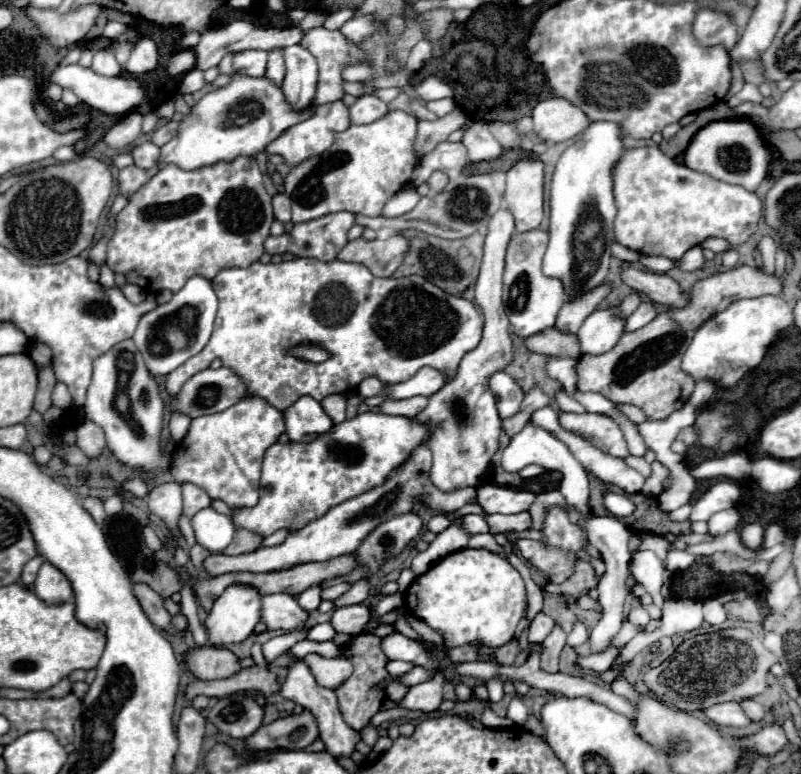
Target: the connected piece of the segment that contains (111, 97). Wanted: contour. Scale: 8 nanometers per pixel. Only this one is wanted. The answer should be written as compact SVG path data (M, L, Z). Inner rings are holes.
M71 64L71 66L59 66L53 74L51 74L51 82L59 84L61 88L69 88L73 90L81 102L85 102L87 106L95 108L95 110L101 110L105 114L127 114L135 108L141 106L143 98L145 98L145 92L143 88L139 86L137 80L133 78L123 78L123 76L113 76L113 78L105 78L105 76L99 76L95 74L91 68L83 68L79 64Z

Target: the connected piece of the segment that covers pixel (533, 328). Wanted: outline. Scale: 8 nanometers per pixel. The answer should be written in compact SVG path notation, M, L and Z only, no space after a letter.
M529 230L523 234L515 234L507 248L507 266L503 280L503 306L511 324L511 330L519 338L529 338L545 328L555 324L557 312L565 302L563 284L555 278L547 278L541 272L541 260L545 254L549 234L545 230Z

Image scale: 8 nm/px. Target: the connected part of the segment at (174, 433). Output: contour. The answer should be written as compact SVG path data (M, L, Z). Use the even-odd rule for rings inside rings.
M177 410L171 414L169 430L171 430L171 438L175 444L179 444L181 438L185 438L185 434L189 432L189 424L191 424L191 418L187 414L181 414Z

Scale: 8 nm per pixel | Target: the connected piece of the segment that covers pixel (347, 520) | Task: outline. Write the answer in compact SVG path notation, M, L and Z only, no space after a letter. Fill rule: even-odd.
M425 444L417 446L413 454L399 466L395 468L385 484L375 486L373 490L367 490L339 506L333 506L323 518L313 520L307 524L303 530L291 532L287 540L281 546L275 548L259 548L249 554L239 554L239 556L225 556L225 554L211 554L209 558L203 560L203 568L211 576L221 576L227 572L273 572L273 570L285 570L303 562L325 562L343 554L351 554L361 546L361 542L371 534L381 522L387 522L393 516L401 516L413 510L413 502L417 502L417 494L429 494L425 498L425 506L431 510L441 510L441 512L455 512L469 504L469 500L475 496L473 488L463 490L463 498L457 498L457 492L441 492L437 490L431 480L429 480L429 462L431 454Z

